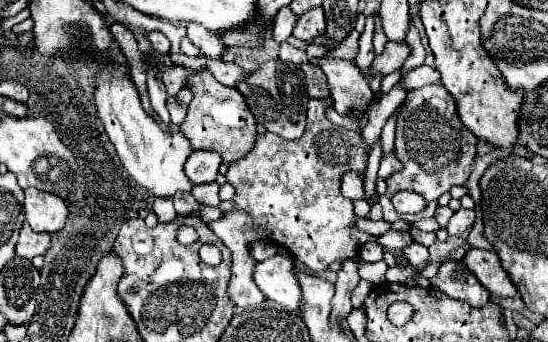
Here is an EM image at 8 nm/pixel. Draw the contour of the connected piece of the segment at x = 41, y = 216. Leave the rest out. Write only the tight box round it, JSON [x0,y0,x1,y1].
[24,188,68,234]

